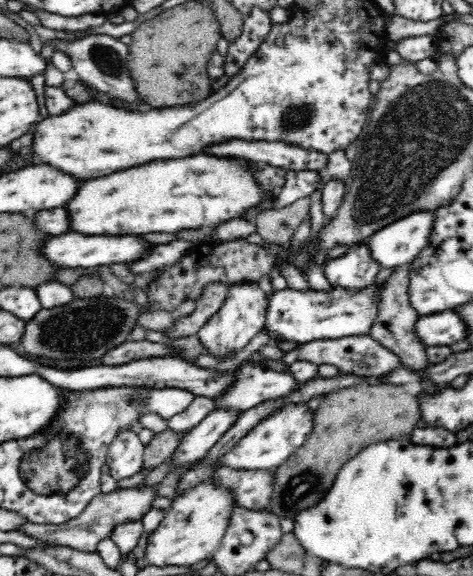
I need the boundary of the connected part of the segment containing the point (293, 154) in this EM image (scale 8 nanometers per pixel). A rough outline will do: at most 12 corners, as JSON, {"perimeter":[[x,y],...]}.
{"perimeter":[[233,139],[207,154],[321,173],[328,155],[283,142]]}

